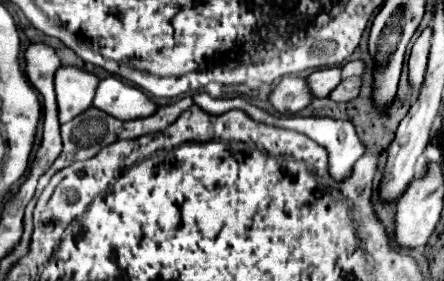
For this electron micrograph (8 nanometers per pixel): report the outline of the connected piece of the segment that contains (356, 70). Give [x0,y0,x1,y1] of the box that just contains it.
[342,60,364,78]

